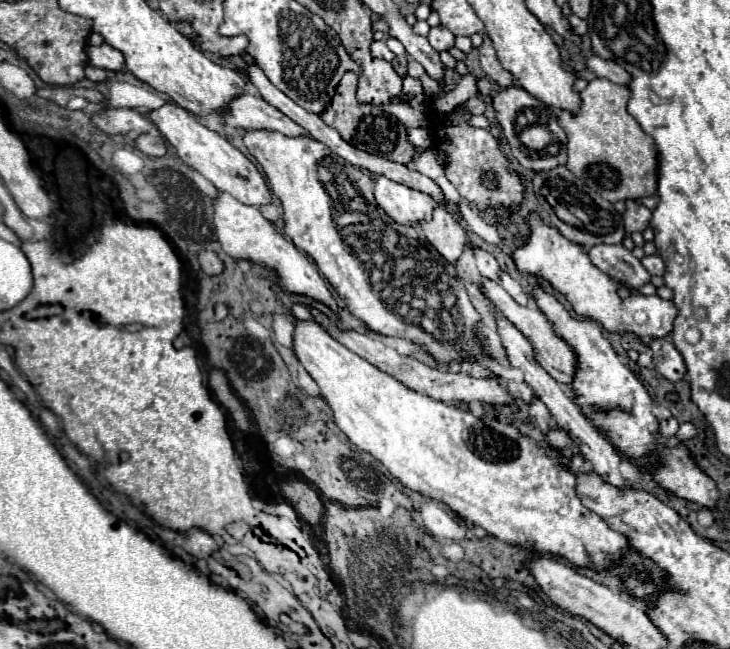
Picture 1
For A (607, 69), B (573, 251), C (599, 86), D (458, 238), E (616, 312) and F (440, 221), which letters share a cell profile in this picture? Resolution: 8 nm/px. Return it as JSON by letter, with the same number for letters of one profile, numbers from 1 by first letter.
{"A":1,"B":2,"C":3,"D":4,"E":2,"F":4}

